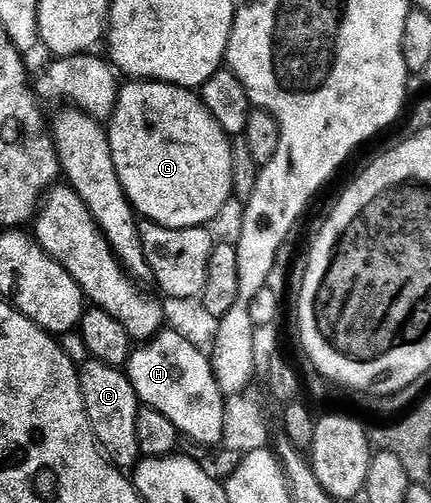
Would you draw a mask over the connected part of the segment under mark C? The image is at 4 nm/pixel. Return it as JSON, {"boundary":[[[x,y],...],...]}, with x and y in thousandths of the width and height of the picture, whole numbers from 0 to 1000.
{"boundary":[[[206,716],[195,726],[188,726],[181,742],[186,748],[186,769],[190,771],[190,795],[200,811],[200,827],[209,835],[213,857],[225,879],[232,883],[234,895],[241,897],[241,909],[274,932],[290,938],[304,936],[329,909],[318,853],[320,827],[329,801],[323,787],[313,783],[304,755],[297,753],[297,746],[292,746],[281,730],[258,728],[244,720],[220,716]]]}

